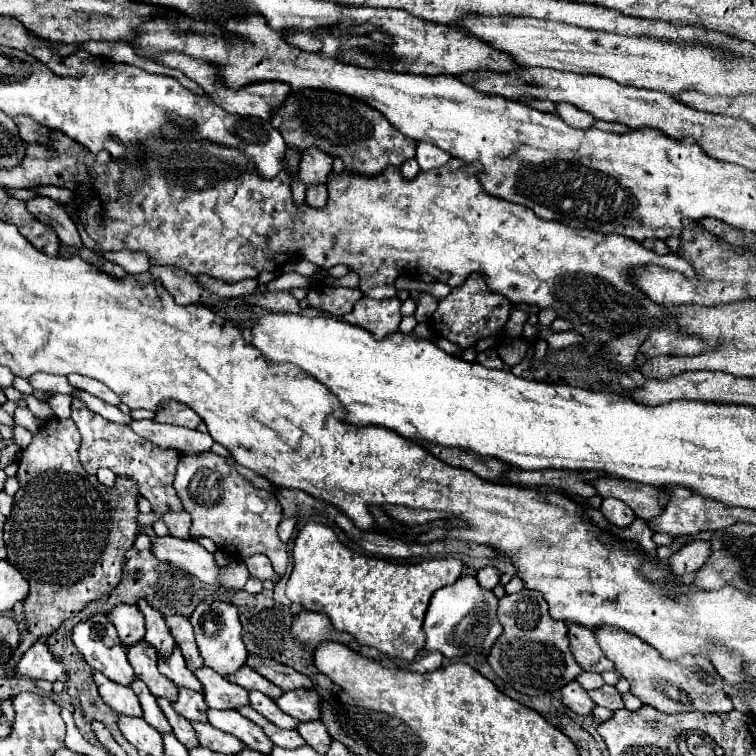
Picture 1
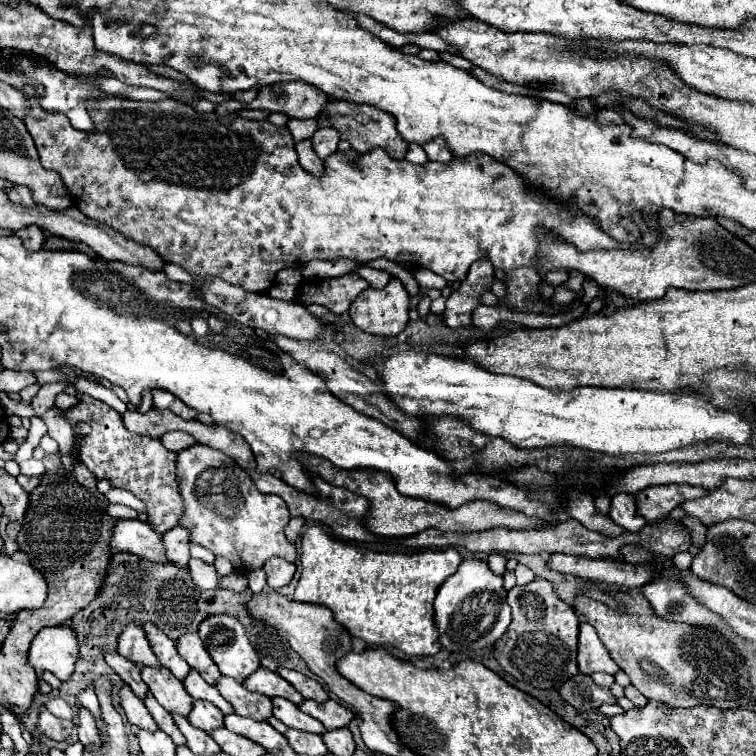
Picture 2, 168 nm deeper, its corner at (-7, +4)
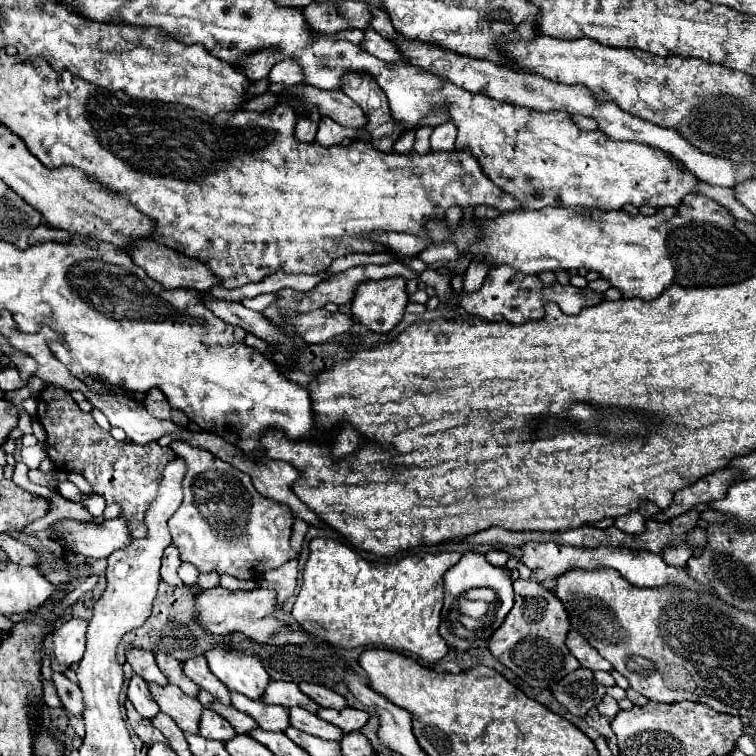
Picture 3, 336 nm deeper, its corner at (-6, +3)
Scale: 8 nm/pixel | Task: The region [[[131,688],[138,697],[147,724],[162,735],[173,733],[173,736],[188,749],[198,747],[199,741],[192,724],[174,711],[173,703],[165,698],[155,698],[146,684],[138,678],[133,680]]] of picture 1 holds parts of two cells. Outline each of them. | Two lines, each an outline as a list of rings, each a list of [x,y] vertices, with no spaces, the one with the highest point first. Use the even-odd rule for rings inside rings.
[[[135,678],[131,684],[131,688],[138,697],[138,701],[143,710],[143,717],[147,724],[150,724],[152,728],[156,729],[160,734],[173,733],[173,730],[164,716],[162,710],[160,710],[157,698],[155,698],[148,690],[146,684]]]
[[[165,698],[157,699],[157,703],[173,730],[173,736],[176,736],[177,740],[184,744],[186,748],[197,748],[199,741],[192,724],[176,713],[173,703],[168,702]]]

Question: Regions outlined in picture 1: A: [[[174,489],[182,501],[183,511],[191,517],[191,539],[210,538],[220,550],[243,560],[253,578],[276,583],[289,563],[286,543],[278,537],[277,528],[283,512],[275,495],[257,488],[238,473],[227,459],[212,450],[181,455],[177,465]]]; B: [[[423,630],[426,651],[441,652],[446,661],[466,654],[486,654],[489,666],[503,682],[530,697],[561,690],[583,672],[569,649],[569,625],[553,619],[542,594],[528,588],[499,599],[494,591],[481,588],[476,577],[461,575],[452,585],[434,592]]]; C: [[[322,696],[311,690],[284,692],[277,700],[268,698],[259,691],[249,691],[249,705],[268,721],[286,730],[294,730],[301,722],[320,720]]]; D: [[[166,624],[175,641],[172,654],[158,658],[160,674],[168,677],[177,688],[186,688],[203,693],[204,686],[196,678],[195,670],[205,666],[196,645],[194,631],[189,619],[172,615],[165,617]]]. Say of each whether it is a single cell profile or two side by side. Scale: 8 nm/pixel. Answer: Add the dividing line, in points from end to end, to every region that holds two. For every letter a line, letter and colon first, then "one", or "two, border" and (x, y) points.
A: two, border (242, 559), (255, 553), (263, 553), (268, 558), (273, 570), (280, 575)
B: two, border (499, 599), (496, 614), (502, 630), (487, 654)
C: two, border (275, 701), (286, 713), (300, 722)
D: two, border (175, 647), (181, 652), (186, 666), (192, 673)

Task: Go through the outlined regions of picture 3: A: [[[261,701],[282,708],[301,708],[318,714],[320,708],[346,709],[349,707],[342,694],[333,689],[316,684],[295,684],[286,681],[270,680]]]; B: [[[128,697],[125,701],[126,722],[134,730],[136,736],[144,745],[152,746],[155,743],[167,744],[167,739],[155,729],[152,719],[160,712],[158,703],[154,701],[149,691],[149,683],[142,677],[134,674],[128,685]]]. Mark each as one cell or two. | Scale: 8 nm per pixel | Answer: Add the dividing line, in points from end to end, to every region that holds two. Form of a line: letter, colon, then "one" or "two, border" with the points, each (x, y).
A: two, border (298, 684), (297, 686), (320, 707)
B: two, border (127, 700), (142, 716), (150, 720)

